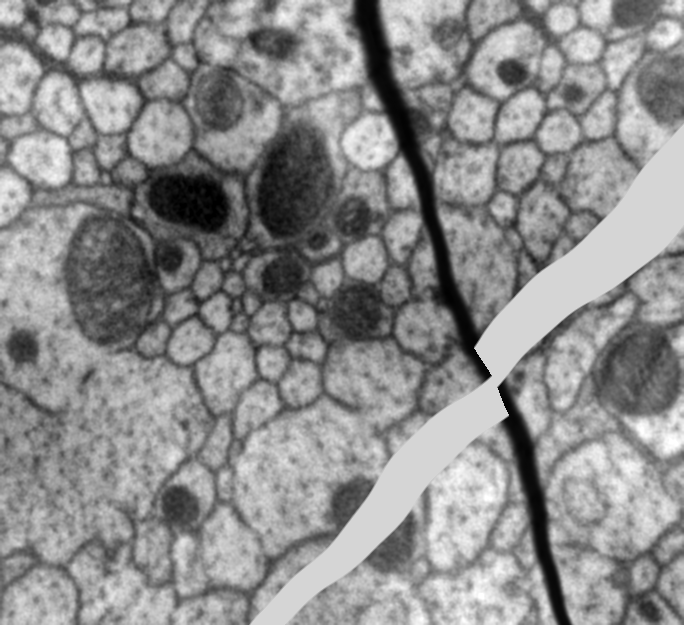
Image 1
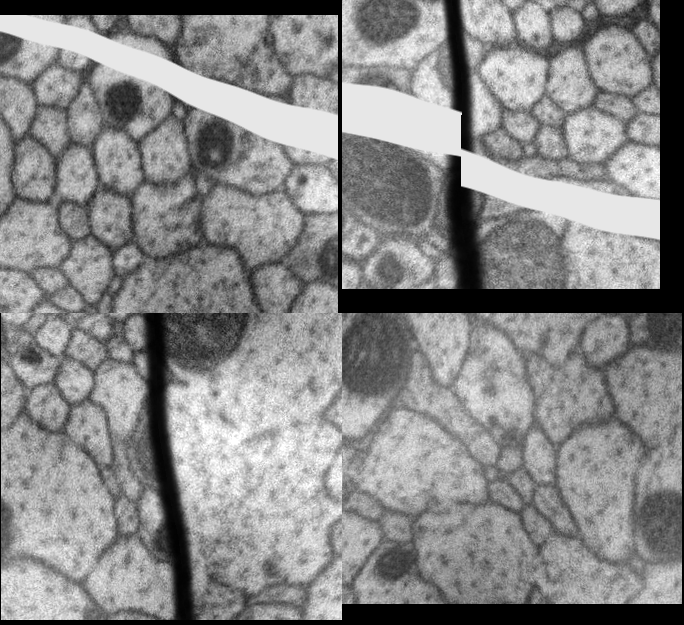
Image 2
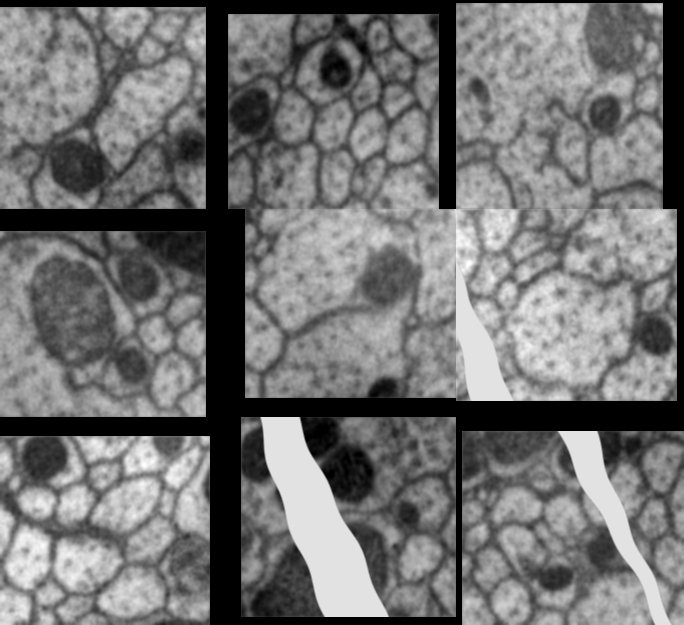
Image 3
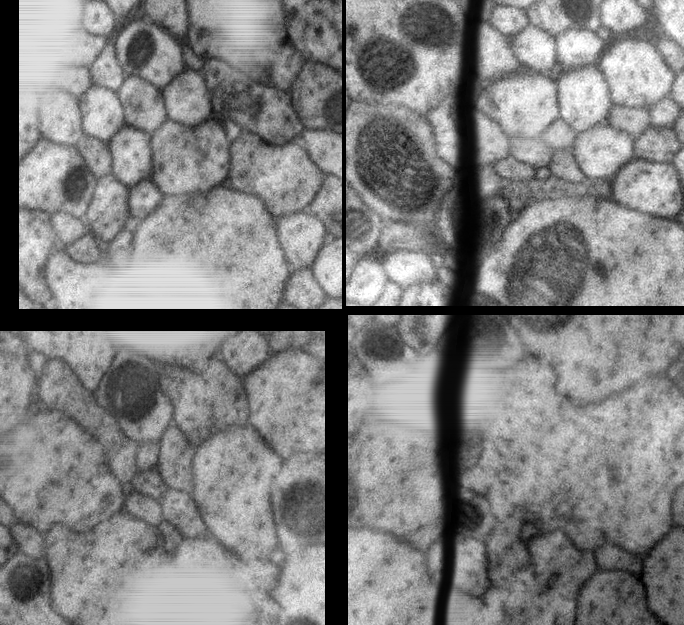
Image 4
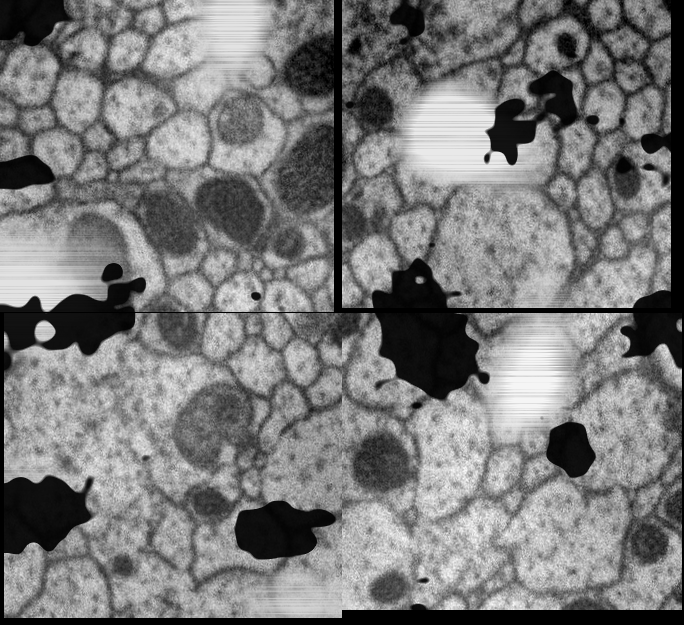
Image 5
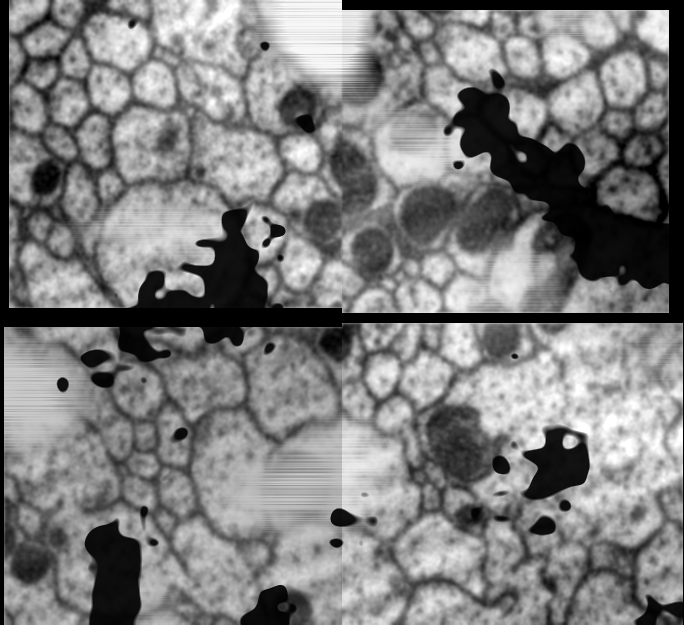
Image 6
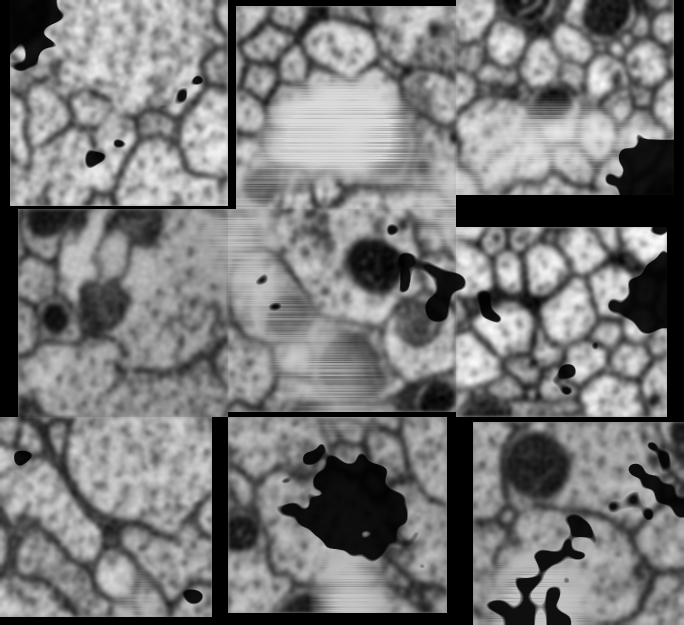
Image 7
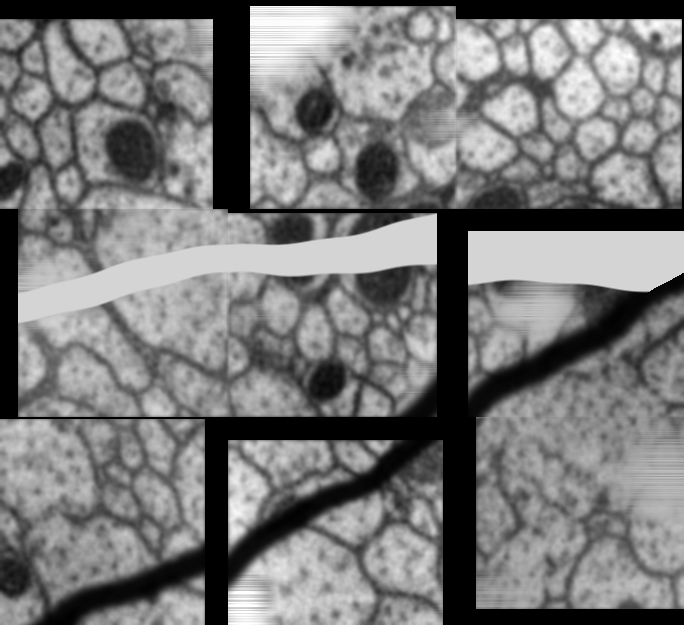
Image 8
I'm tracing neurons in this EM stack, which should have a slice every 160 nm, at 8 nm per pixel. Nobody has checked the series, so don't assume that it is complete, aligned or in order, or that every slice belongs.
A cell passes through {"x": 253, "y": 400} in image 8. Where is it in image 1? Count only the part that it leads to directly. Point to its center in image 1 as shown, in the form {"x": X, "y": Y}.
{"x": 374, "y": 376}

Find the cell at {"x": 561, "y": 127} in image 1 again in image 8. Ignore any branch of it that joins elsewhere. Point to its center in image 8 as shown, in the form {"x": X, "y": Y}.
{"x": 34, "y": 96}

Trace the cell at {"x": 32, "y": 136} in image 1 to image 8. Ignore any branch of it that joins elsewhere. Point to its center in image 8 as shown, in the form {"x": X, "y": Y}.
{"x": 596, "y": 137}

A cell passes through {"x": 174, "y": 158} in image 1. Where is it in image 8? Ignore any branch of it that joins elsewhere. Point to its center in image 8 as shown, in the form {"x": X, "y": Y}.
{"x": 483, "y": 148}

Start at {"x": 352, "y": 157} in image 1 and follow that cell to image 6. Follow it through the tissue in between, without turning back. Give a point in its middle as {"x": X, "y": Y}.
{"x": 304, "y": 152}

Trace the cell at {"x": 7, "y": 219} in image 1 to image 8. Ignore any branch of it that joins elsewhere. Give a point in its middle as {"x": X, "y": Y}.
{"x": 621, "y": 179}

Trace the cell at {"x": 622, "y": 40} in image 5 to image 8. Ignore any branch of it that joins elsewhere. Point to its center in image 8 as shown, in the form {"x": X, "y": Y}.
{"x": 9, "y": 33}

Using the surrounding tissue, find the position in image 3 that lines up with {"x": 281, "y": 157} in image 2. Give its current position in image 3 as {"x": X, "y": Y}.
{"x": 441, "y": 527}

